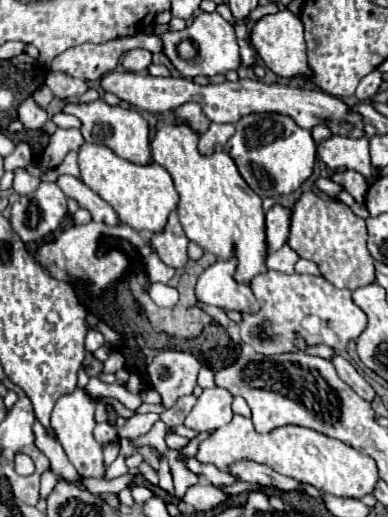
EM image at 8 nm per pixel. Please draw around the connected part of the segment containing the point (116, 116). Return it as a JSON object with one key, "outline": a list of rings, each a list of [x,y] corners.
{"outline":[[[95,100],[91,104],[67,104],[67,114],[73,114],[81,120],[81,134],[85,142],[103,144],[111,148],[117,156],[133,162],[133,164],[151,164],[151,128],[149,122],[133,108],[121,108],[121,106],[109,106],[105,100]]]}

